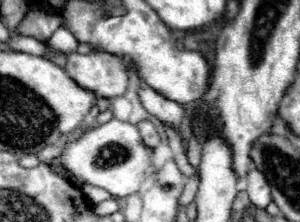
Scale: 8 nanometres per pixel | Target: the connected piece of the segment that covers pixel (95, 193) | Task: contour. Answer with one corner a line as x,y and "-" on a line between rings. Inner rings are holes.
84,186
82,190
86,192
86,196
88,196
88,200
90,200
92,204
98,204
98,202
102,202
102,200
106,200
106,198
114,198
114,196
110,196
108,192
104,192
104,190
100,190
100,188
92,188
92,186

